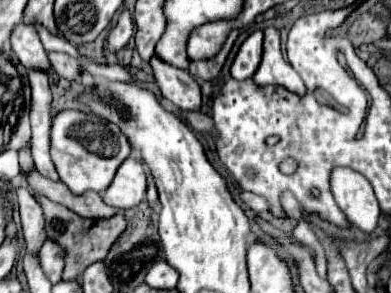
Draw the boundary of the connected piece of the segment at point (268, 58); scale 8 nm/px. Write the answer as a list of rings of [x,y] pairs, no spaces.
[[[268,27],[264,30],[263,58],[254,74],[257,85],[281,85],[295,95],[305,93],[305,83],[299,73],[283,59],[281,36],[278,29]]]

